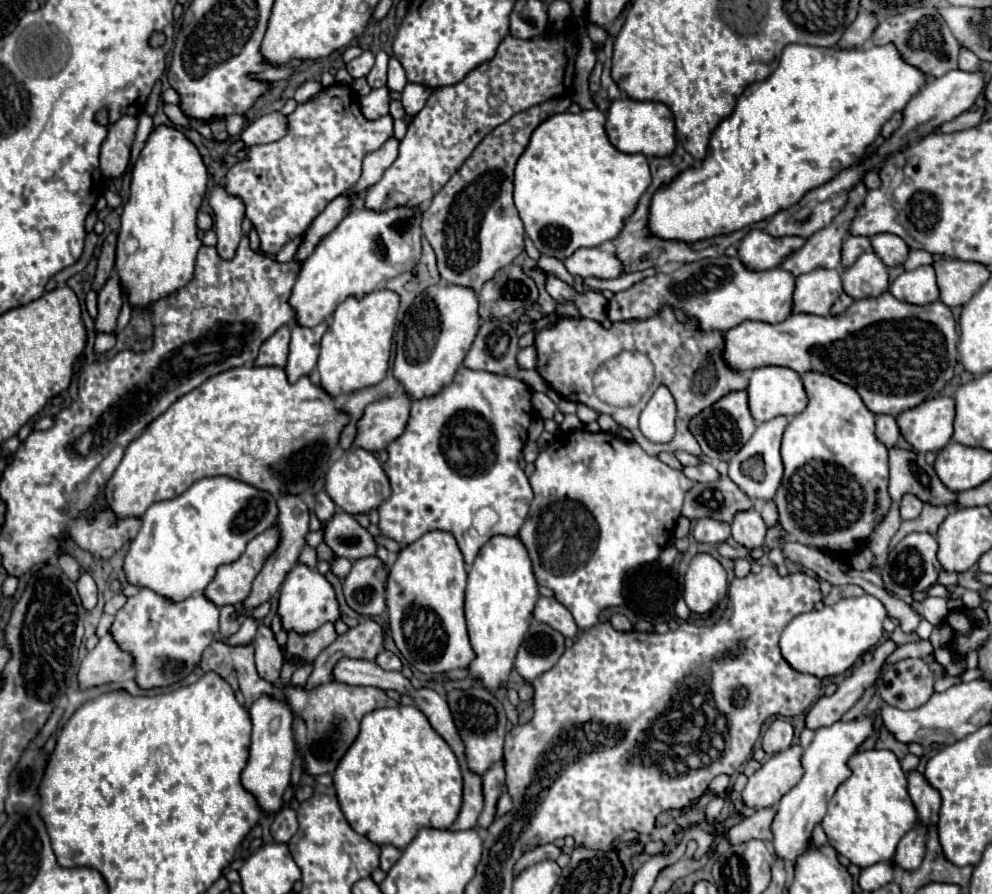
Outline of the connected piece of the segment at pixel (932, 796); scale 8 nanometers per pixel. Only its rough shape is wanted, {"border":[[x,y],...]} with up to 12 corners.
{"border":[[909,774],[909,796],[919,824],[935,826],[941,808],[939,792],[923,774]]}

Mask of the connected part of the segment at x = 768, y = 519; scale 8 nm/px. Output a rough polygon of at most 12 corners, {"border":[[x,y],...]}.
{"border":[[773,501],[765,502],[761,516],[768,528],[778,523]]}

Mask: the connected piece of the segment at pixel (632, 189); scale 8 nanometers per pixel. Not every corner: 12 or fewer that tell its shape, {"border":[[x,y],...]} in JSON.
{"border":[[553,114],[515,164],[537,250],[613,240],[651,174],[605,114]]}

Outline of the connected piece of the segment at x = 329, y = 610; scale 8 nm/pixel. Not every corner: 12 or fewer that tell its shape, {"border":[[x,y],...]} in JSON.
{"border":[[297,564],[281,584],[283,630],[341,616],[325,576]]}

